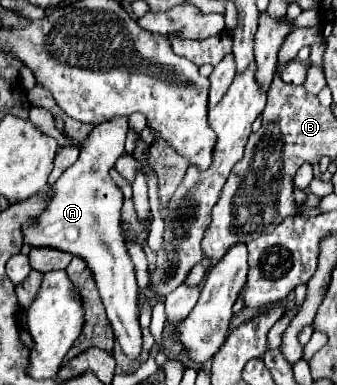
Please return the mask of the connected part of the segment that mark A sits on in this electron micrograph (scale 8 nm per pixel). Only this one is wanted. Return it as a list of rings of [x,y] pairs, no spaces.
[[[126,117],[110,119],[90,131],[90,135],[82,141],[78,161],[68,167],[52,185],[54,197],[44,215],[40,215],[40,221],[36,225],[24,227],[24,241],[40,247],[60,247],[62,251],[80,255],[88,263],[116,341],[120,343],[128,359],[138,361],[142,353],[142,329],[138,323],[138,285],[134,277],[134,265],[124,247],[124,231],[120,223],[120,207],[124,197],[120,187],[110,179],[110,169],[114,167],[116,159],[124,155],[126,133]]]

